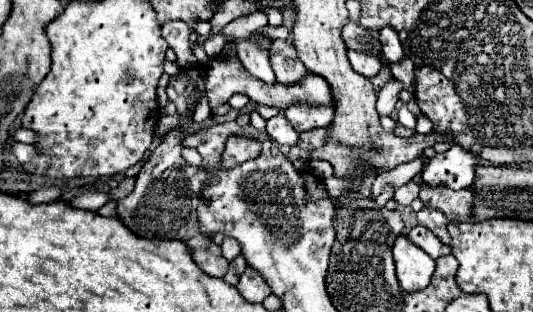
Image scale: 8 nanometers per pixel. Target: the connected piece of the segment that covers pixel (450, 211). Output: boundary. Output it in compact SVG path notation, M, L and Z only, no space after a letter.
M423 187L427 191L427 207L445 213L449 219L471 221L475 195L471 189L451 191L451 187Z

